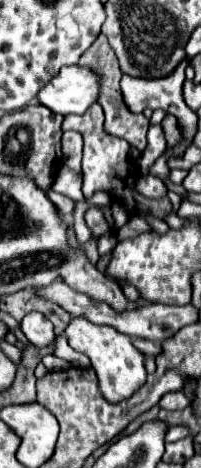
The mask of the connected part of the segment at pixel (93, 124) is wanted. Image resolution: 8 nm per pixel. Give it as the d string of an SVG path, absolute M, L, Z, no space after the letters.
M83 116L77 122L77 130L81 130L83 140L85 140L85 148L83 148L83 194L85 196L93 196L95 192L107 192L115 202L119 202L125 212L129 214L129 222L125 226L121 226L119 230L115 230L117 240L125 240L125 238L133 238L139 236L141 232L151 232L153 228L147 224L145 214L151 214L159 220L165 220L165 216L173 210L173 204L167 198L161 200L149 200L143 194L139 194L137 190L131 190L131 186L127 184L129 178L129 144L121 138L109 136L103 130L103 122L95 116Z

